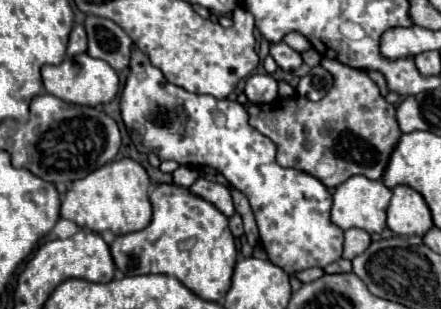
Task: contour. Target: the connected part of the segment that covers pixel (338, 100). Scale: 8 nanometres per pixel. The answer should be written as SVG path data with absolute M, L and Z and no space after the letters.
M326 57L320 65L334 77L334 87L326 97L316 103L304 97L276 99L268 105L248 103L250 125L278 145L276 161L282 167L306 171L320 179L330 191L352 175L364 175L374 181L382 179L390 155L402 137L396 121L396 107L380 95L378 85L366 71L346 67Z

